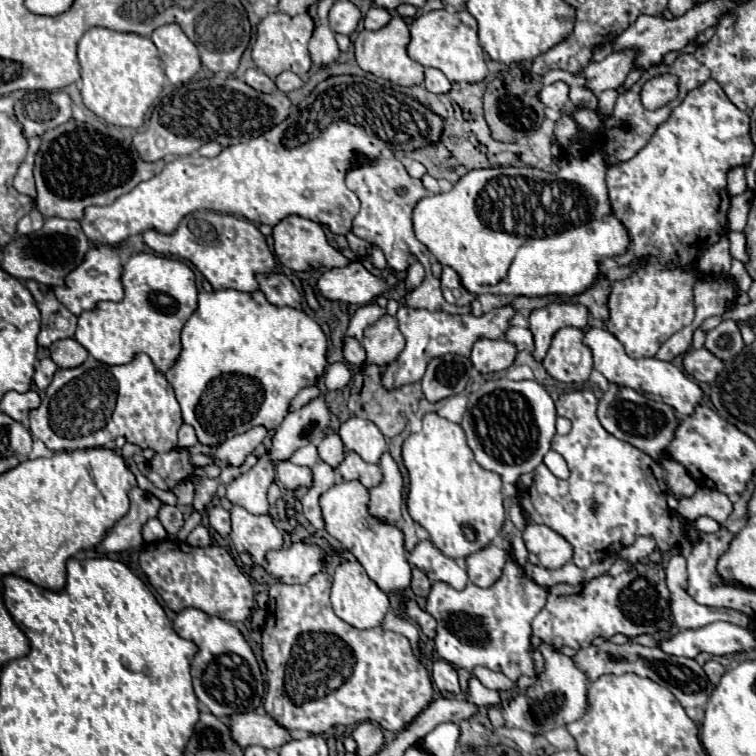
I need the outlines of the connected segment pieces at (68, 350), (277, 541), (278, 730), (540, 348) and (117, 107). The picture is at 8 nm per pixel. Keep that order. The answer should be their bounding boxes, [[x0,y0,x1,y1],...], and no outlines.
[[49,339,87,369],[229,505,283,565],[229,713,289,749],[529,303,587,361],[77,27,165,129]]

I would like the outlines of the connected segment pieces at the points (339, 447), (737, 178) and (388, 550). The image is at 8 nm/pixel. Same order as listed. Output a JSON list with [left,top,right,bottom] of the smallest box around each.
[[317,433,345,467],[727,167,747,195],[319,481,411,593]]

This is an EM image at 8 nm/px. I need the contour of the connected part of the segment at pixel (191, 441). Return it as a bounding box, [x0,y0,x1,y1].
[179,425,197,449]

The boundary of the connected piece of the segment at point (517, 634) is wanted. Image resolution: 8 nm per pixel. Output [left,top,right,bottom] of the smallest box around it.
[425,533,547,681]

